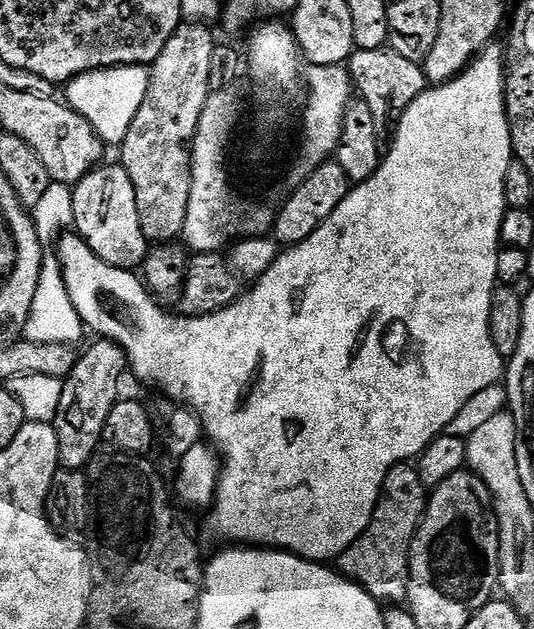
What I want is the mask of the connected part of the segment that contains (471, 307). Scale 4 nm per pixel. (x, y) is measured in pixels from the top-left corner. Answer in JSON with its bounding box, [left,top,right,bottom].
[57,43,513,563]

